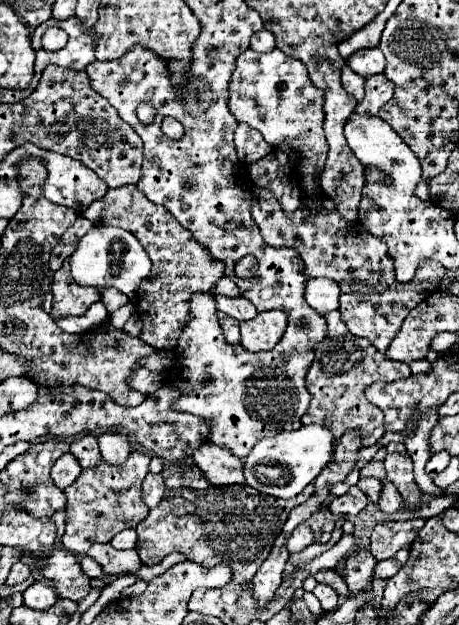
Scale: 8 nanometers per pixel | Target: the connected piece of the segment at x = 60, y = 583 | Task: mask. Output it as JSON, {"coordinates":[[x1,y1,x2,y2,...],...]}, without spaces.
{"coordinates":[[55,549,47,559,39,561,37,567,55,583,59,597,81,601,91,591,91,579,81,573,77,557,67,549]]}

